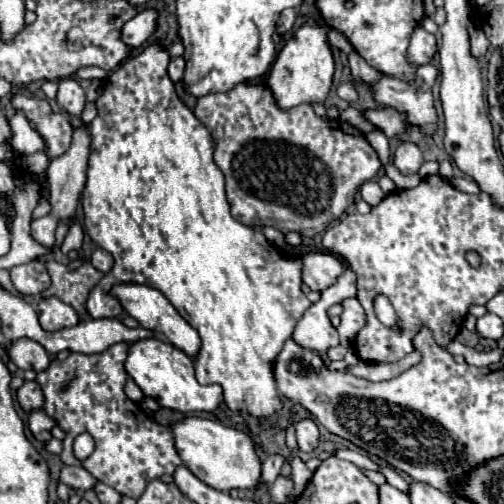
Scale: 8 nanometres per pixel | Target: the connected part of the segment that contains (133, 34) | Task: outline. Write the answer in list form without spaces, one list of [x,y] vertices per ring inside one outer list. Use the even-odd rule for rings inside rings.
[[[141,10],[137,16],[133,16],[129,22],[125,22],[125,26],[121,30],[121,40],[129,48],[141,48],[153,34],[155,20],[157,20],[155,10]]]

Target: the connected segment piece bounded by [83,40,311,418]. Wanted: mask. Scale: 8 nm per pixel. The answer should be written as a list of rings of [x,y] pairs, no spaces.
[[[155,40],[155,44],[149,44],[141,54],[123,60],[119,64],[119,68],[111,72],[111,76],[107,78],[107,84],[105,84],[101,96],[95,102],[99,114],[89,124],[91,154],[89,154],[89,168],[87,168],[87,184],[85,184],[85,190],[83,190],[85,230],[87,230],[87,234],[91,236],[91,240],[95,244],[99,244],[101,248],[105,248],[107,252],[113,254],[115,266],[91,290],[91,294],[87,298],[87,314],[91,318],[121,318],[121,314],[123,314],[121,304],[107,294],[109,288],[113,284],[117,284],[117,282],[135,282],[135,284],[145,282],[145,284],[157,288],[175,306],[175,310],[181,314],[181,318],[187,320],[201,336],[201,348],[199,348],[199,354],[195,358],[197,380],[201,384],[221,384],[223,386],[225,404],[229,408],[239,410],[239,412],[247,412],[247,414],[251,414],[255,418],[265,418],[265,416],[271,416],[273,412],[277,412],[281,408],[281,398],[279,398],[279,392],[277,392],[277,386],[275,386],[275,378],[273,378],[273,360],[281,352],[283,342],[287,338],[291,338],[293,328],[299,322],[299,318],[303,316],[303,312],[311,306],[309,298],[301,292],[301,260],[283,258],[279,254],[279,250],[273,244],[269,244],[269,240],[263,236],[261,230],[245,226],[245,224],[241,224],[239,220],[235,220],[231,216],[229,202],[225,198],[225,176],[219,170],[219,166],[213,162],[215,140],[213,140],[211,132],[195,118],[193,110],[189,110],[181,102],[181,98],[177,96],[175,86],[173,86],[171,78],[167,76],[169,60],[171,60],[171,56],[169,56],[167,46],[163,46],[163,40]]]

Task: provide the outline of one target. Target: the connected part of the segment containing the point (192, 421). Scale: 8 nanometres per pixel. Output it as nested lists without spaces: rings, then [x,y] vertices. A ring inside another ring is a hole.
[[[189,416],[183,422],[173,426],[173,434],[175,434],[175,446],[179,450],[183,464],[191,468],[191,472],[195,472],[195,476],[199,476],[199,480],[203,480],[211,488],[253,490],[259,484],[263,484],[261,460],[257,456],[255,442],[243,430],[223,426],[219,420]]]

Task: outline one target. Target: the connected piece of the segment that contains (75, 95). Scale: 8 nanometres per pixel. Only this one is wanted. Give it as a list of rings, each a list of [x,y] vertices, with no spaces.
[[[65,78],[59,80],[59,92],[57,92],[57,102],[63,110],[67,110],[73,116],[79,116],[85,106],[85,92],[79,86],[75,78]]]

